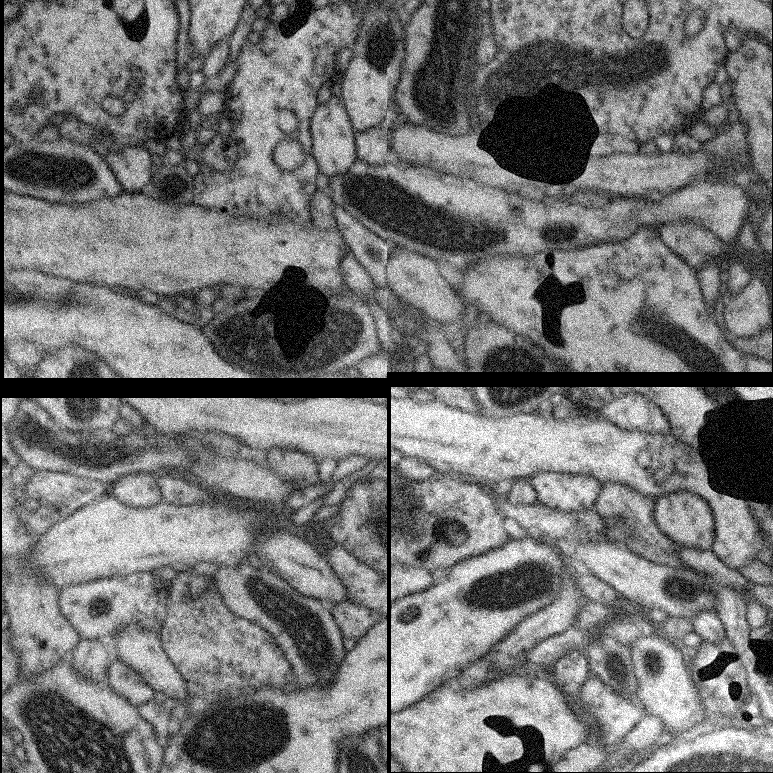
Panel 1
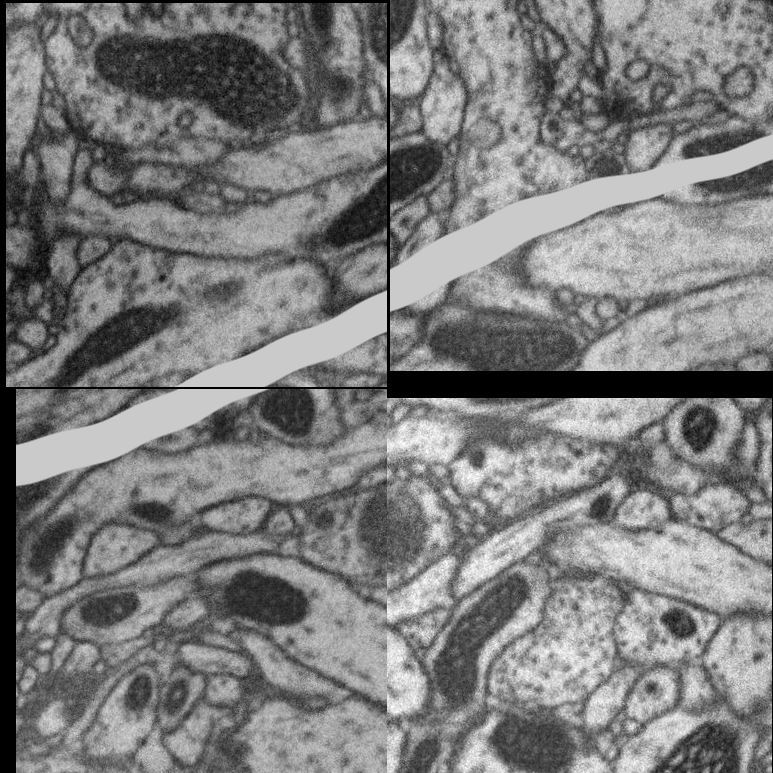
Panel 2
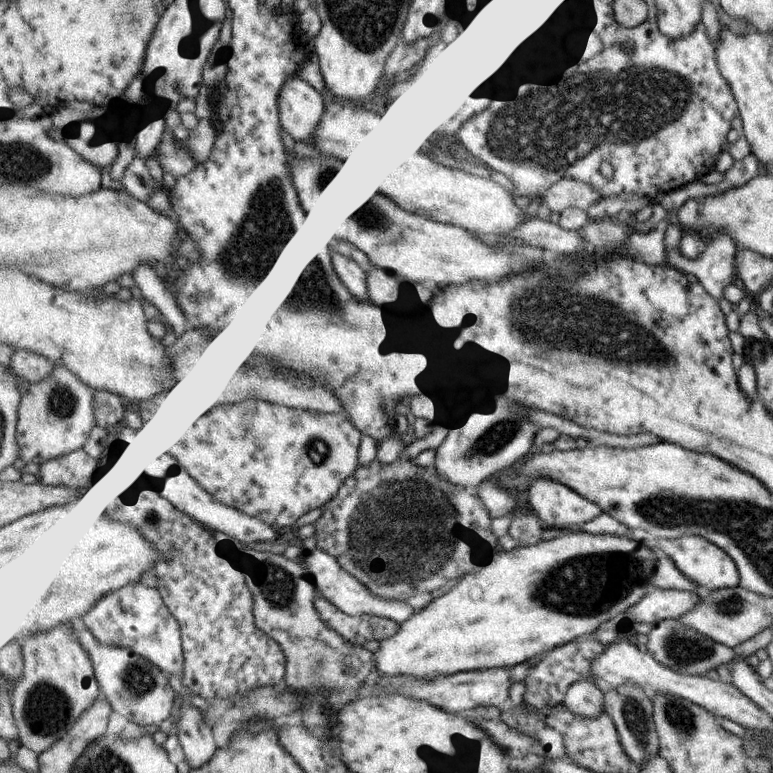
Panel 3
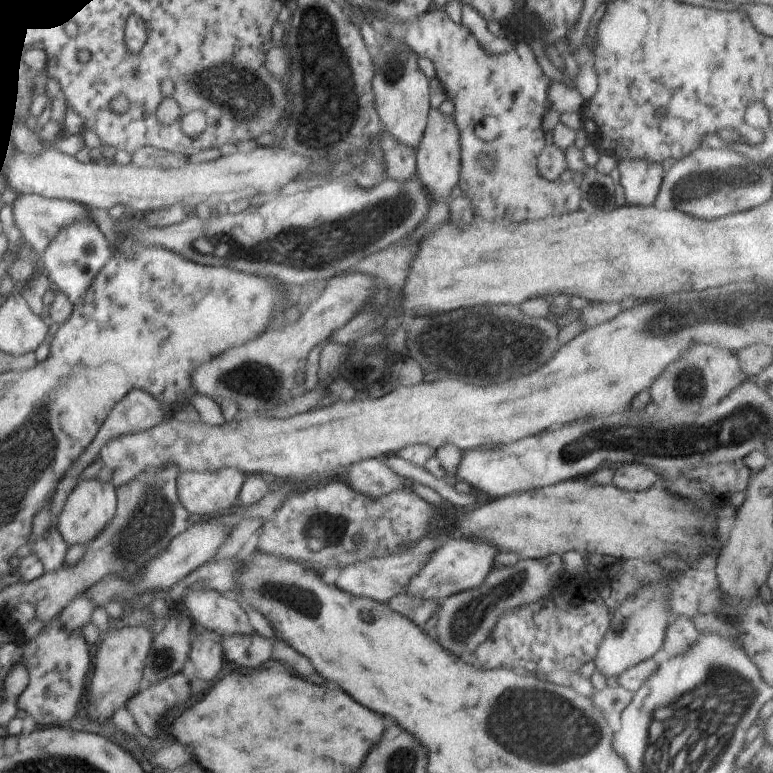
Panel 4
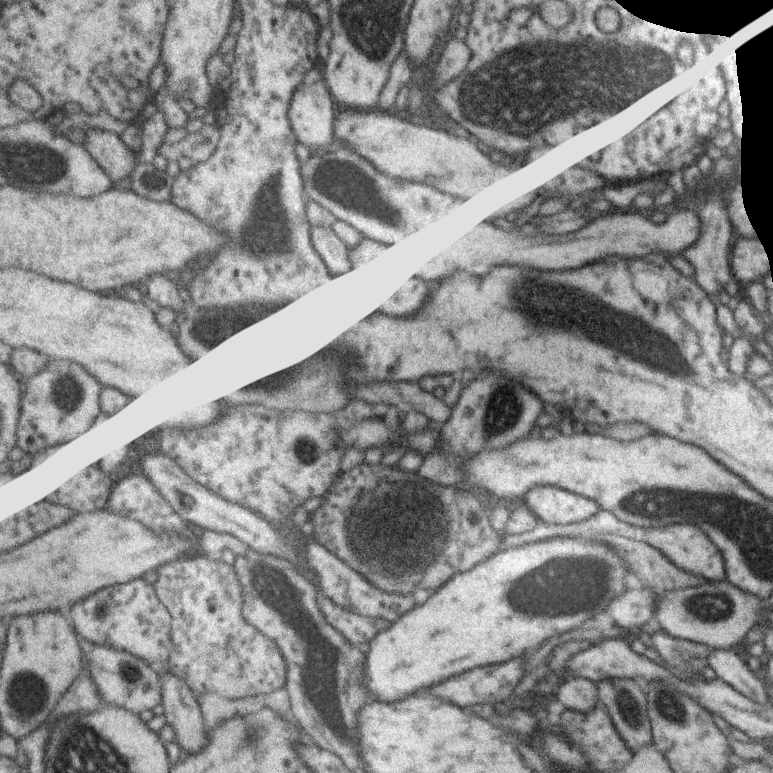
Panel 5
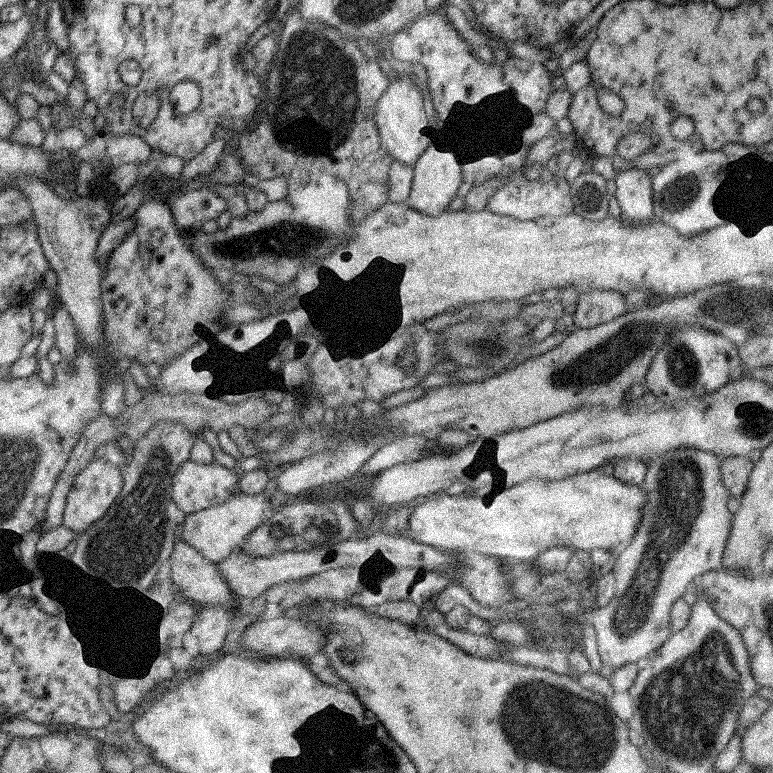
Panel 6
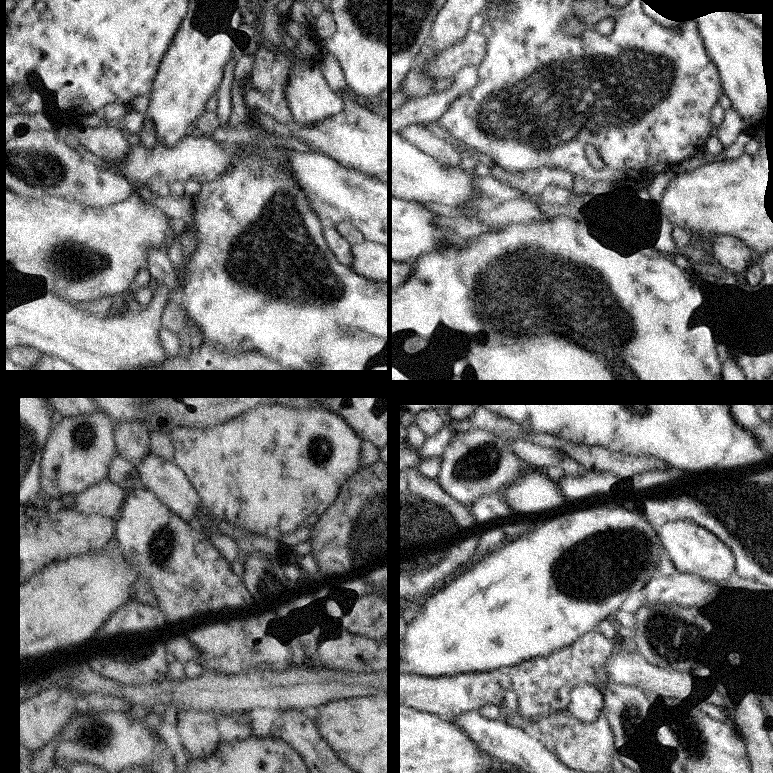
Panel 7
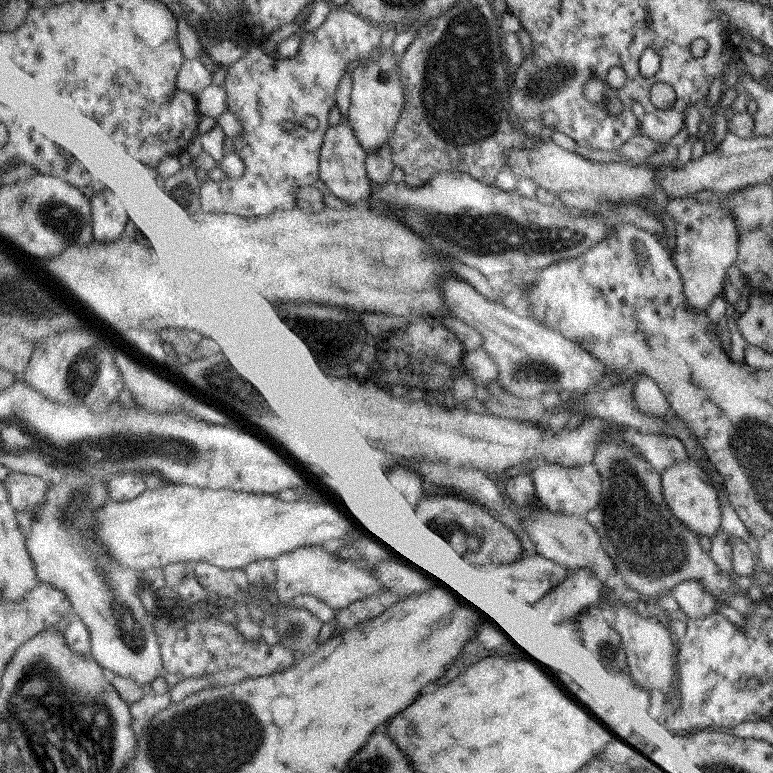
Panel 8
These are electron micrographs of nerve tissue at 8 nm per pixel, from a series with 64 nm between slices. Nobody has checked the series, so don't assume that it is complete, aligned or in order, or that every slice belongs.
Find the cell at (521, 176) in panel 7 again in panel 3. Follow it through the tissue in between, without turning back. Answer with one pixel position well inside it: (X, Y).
(570, 194)

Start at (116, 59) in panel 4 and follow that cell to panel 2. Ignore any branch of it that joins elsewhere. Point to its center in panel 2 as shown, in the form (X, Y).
(215, 51)

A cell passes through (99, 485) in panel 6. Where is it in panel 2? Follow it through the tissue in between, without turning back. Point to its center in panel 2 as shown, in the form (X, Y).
(112, 547)

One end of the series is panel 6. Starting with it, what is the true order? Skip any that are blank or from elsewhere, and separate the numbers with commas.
6, 8, 4, 1, 2, 5, 3, 7

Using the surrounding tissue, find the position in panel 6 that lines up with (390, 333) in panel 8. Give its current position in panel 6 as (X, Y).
(394, 342)

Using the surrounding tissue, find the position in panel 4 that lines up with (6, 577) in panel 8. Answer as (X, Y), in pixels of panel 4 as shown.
(749, 562)

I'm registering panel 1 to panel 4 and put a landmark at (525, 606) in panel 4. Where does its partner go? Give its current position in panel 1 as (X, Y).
(248, 617)

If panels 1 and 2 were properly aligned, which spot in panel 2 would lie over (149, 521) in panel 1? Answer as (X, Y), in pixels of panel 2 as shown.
(628, 535)

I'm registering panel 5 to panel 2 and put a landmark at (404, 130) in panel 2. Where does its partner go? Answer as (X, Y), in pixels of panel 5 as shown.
(356, 147)

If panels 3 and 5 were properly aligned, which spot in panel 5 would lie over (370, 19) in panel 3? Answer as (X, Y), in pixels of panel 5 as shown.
(375, 19)

